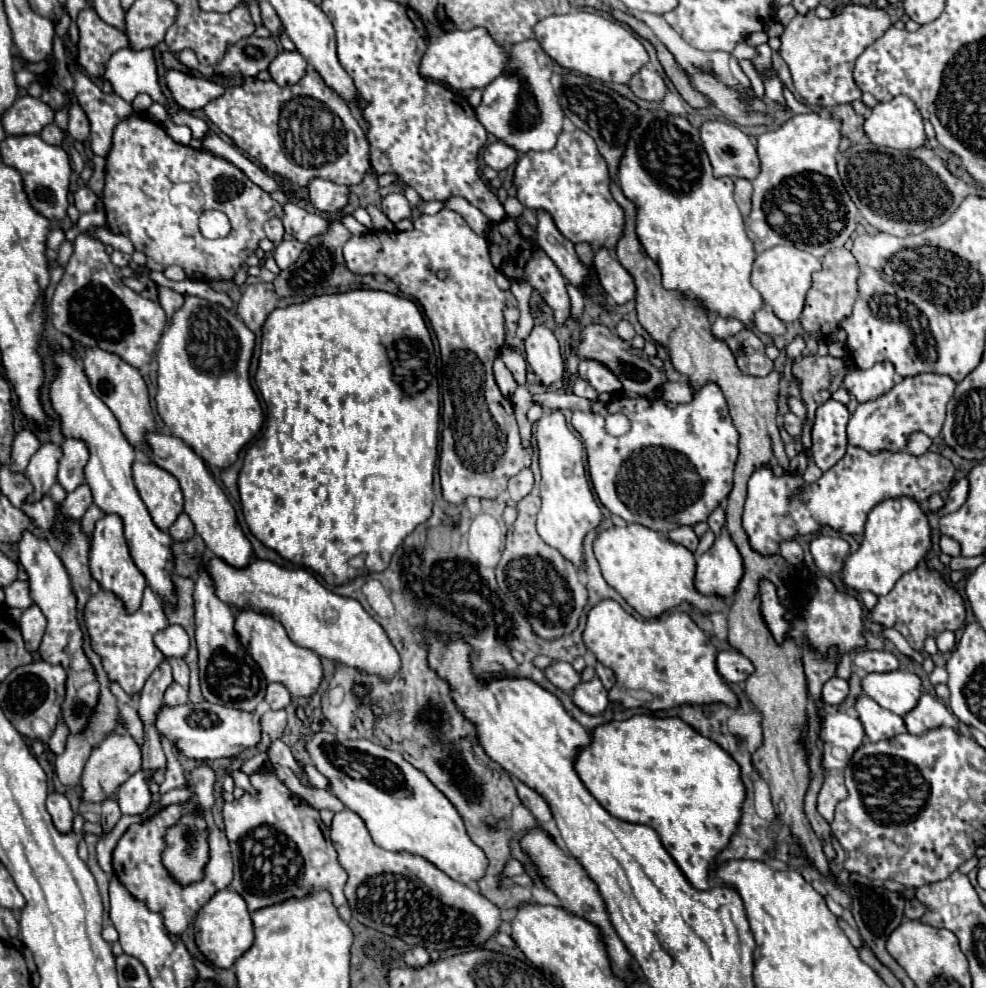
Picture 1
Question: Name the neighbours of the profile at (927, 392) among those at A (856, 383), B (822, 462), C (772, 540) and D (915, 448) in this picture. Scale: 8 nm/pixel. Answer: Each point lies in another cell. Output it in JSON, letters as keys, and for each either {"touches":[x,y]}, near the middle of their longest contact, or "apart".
{"A":{"touches":[880,395]},"B":{"touches":[846,429]},"C":{"touches":[875,453]},"D":{"touches":[914,433]}}

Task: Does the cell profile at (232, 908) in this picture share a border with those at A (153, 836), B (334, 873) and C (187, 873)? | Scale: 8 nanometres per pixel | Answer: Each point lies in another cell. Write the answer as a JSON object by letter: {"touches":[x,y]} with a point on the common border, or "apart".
{"A":{"touches":[207,901]},"B":{"touches":[241,897]},"C":"apart"}

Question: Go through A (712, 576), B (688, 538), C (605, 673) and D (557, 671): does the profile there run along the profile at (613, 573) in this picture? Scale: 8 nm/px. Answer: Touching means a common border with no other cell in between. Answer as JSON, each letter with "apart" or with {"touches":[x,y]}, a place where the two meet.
{"A":{"touches":[702,593]},"B":{"touches":[679,543]},"C":"apart","D":"apart"}

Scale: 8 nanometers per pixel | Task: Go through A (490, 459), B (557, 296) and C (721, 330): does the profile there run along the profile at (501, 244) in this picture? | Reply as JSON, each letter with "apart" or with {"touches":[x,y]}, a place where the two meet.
{"A":{"touches":[489,256]},"B":{"touches":[528,264]},"C":"apart"}

